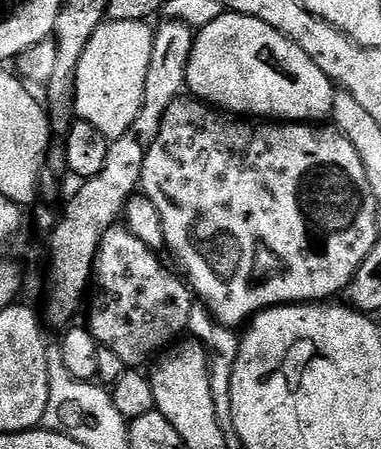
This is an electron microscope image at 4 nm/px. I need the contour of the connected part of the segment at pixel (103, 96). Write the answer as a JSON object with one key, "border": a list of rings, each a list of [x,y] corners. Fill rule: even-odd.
{"border":[[[109,19],[102,23],[99,29],[95,29],[95,37],[91,37],[91,41],[87,41],[87,49],[83,49],[83,58],[79,61],[79,69],[76,70],[76,97],[74,99],[74,114],[85,123],[94,125],[103,133],[103,137],[107,137],[110,141],[123,137],[123,133],[127,133],[127,129],[131,129],[131,121],[135,121],[135,117],[139,117],[139,105],[143,105],[143,89],[147,81],[147,65],[151,65],[151,49],[153,48],[154,28],[145,21],[115,21]]]}

